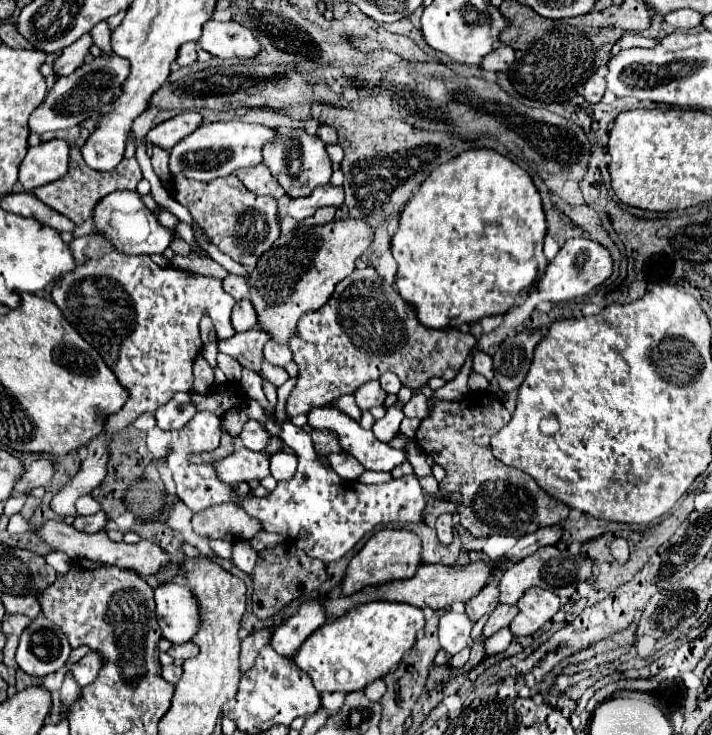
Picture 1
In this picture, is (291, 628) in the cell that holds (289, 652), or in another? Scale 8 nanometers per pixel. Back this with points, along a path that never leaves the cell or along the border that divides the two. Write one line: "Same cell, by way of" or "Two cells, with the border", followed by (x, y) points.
Same cell, by way of (285, 640)

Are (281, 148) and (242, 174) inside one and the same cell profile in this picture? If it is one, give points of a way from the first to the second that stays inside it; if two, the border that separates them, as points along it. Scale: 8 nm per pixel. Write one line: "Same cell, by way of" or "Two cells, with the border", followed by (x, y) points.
Two cells, with the border (263, 162), (270, 170), (270, 173), (273, 173), (273, 176), (278, 180), (278, 183), (283, 185), (285, 194)

